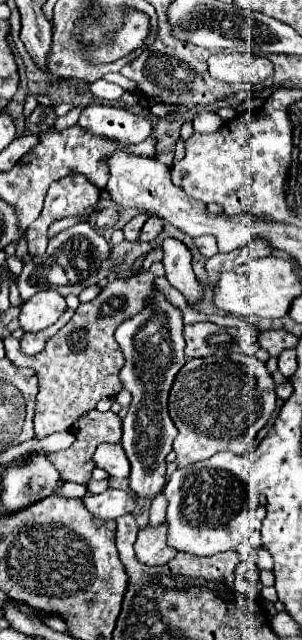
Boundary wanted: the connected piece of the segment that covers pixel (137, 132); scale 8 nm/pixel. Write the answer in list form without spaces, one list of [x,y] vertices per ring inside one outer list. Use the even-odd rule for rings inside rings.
[[[90,104],[82,112],[78,123],[92,134],[106,136],[124,146],[142,142],[146,136],[152,134],[152,124],[148,116],[128,112],[120,106]]]

